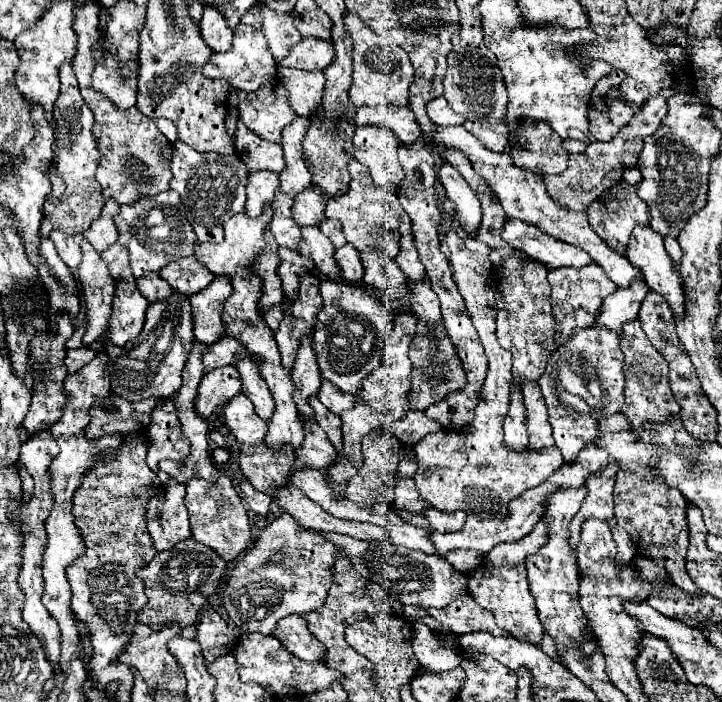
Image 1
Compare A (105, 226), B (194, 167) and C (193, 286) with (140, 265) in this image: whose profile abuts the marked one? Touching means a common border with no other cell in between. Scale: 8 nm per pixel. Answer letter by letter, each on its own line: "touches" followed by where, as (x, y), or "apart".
A: touches (116, 224)
B: touches (185, 213)
C: touches (175, 260)

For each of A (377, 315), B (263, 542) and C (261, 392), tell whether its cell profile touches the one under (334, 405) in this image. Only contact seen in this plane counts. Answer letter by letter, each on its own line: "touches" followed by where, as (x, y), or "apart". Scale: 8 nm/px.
A: touches (339, 389)
B: apart
C: apart

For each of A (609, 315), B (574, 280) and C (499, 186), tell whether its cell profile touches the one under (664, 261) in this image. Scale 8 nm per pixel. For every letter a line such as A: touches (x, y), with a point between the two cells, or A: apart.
A: touches (646, 284)
B: apart
C: touches (634, 265)

